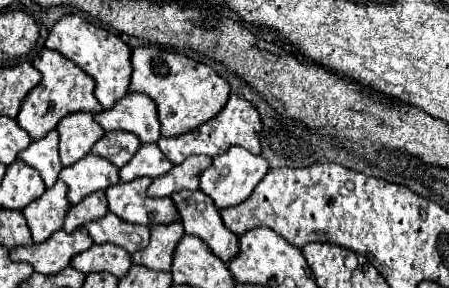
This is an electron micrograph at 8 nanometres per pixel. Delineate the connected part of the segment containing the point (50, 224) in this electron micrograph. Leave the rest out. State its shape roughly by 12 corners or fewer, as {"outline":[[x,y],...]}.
{"outline":[[67,185],[51,189],[23,209],[33,241],[63,227]]}

